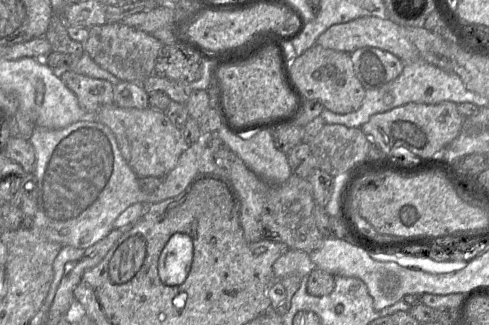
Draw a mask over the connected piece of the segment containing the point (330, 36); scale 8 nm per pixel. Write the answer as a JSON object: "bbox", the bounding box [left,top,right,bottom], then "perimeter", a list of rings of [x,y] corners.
{"bbox":[316,16,424,63],"perimeter":[[[364,16],[348,22],[334,24],[318,37],[316,44],[345,53],[352,53],[362,47],[375,47],[392,53],[404,63],[424,61],[420,58],[416,46],[407,38],[407,29],[388,18]]]}

